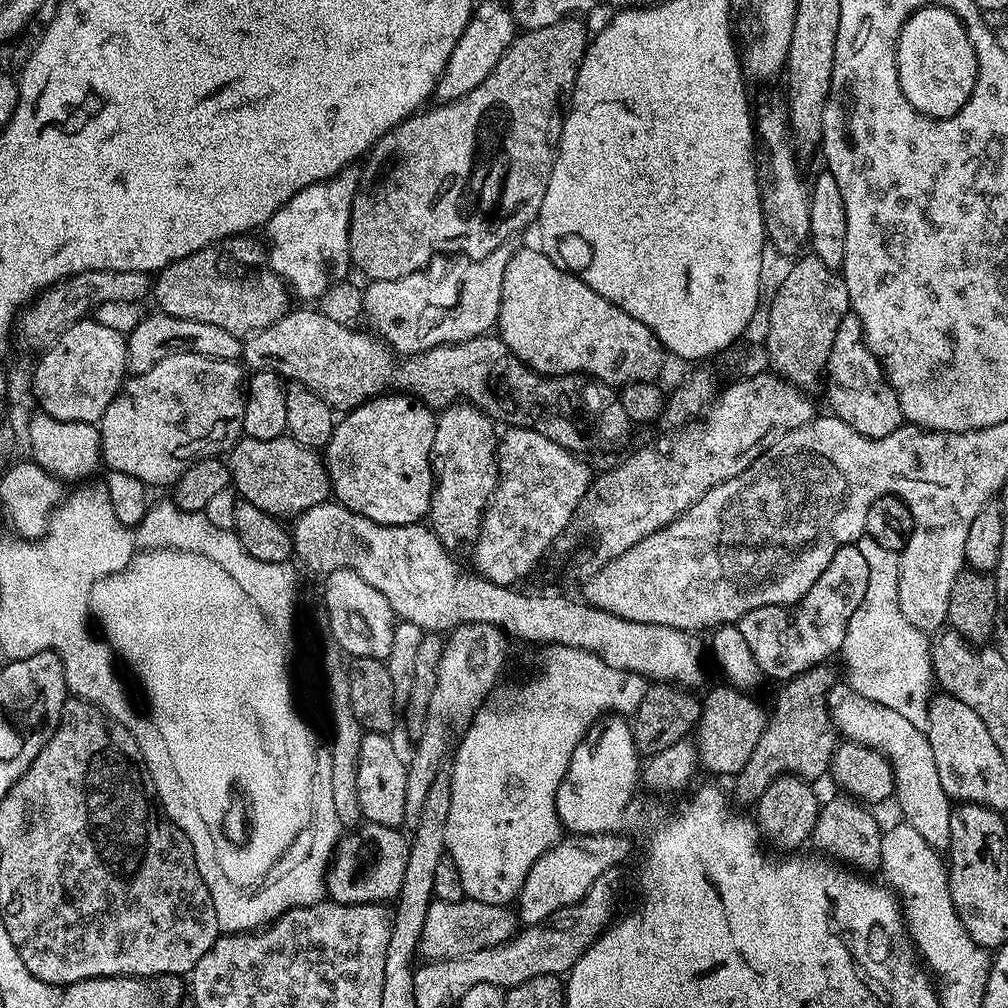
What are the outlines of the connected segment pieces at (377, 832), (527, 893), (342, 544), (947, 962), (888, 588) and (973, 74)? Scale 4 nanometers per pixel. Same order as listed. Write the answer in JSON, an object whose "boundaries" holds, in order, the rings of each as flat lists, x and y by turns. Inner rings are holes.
{"boundaries":[[[364,822,355,830,349,831,332,853,332,863,328,866,326,877,326,896,333,904,384,904,397,899,402,890,403,879,406,875,406,866,409,849,409,837,403,836,400,828,391,828,381,824]],[[593,832,591,834,572,834,561,839,526,874,526,882,520,888,518,897,518,920,521,925,540,924,550,914,578,902,594,886,594,881,606,874,606,870,620,868,623,860,632,852,632,844,626,837,615,832]],[[325,502,305,508,295,517,296,525,291,525,292,547,295,555,308,568,327,574,334,570,354,570,374,590,378,590,396,611,401,621,416,623,423,630,444,634,453,627,452,619,456,616,456,583,460,572,456,569,457,561,450,555,449,549,423,523,418,524,379,524,362,514,352,512,345,504]],[[899,822,883,833,881,842,882,871,893,880,895,891,905,905,916,904,912,916,920,920,916,924,916,938,928,955,935,971,939,972,989,972,993,957,989,949,981,947,964,928,960,913,952,904,948,885,948,868,937,849,931,848,913,826],[908,903,908,904,907,904]],[[867,534,857,540,857,548,870,569,862,602,847,623,842,648,856,648,856,664,922,664,924,639,928,636,910,625,897,602,898,558]],[[929,4,904,23,897,48,899,82,912,106,932,119,953,117,977,84,977,56,963,19,950,8]]]}

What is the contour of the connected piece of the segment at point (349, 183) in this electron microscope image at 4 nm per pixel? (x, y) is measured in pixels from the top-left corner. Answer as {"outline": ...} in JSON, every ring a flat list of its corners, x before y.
{"outline":[[342,171,328,180,306,186,306,190,298,190,298,194,268,220,269,263,288,285,293,297,301,296,304,302,319,301,334,283,332,271,336,264,332,260,349,259,348,231,357,183,356,172]]}

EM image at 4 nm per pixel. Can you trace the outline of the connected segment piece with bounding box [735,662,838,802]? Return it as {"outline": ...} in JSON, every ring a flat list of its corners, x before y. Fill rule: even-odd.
{"outline":[[827,663,816,664,795,676,783,685,784,688,776,696,776,709,771,709,767,730,758,738,758,746,754,746,754,754,750,754,750,762,735,777,737,792,752,802,759,801,760,795,765,792,781,774,799,774,809,782,816,782,820,775,829,771,832,756,836,752,838,731,832,723,832,716,828,708,828,692,831,691,838,677]]}

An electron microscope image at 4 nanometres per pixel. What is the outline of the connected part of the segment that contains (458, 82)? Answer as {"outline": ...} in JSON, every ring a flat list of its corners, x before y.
{"outline":[[492,4,482,9,479,7,471,22,466,26,456,52,450,56,446,70,436,82,435,99,440,102,451,102,470,94,495,70,502,54,506,54,517,35,518,21,507,7,495,8]]}

